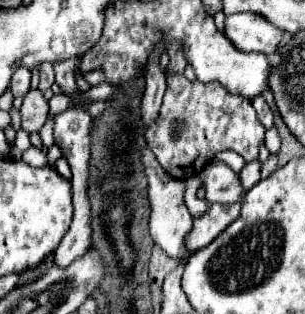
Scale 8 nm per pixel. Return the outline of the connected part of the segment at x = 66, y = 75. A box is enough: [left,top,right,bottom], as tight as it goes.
[55,62,77,96]

